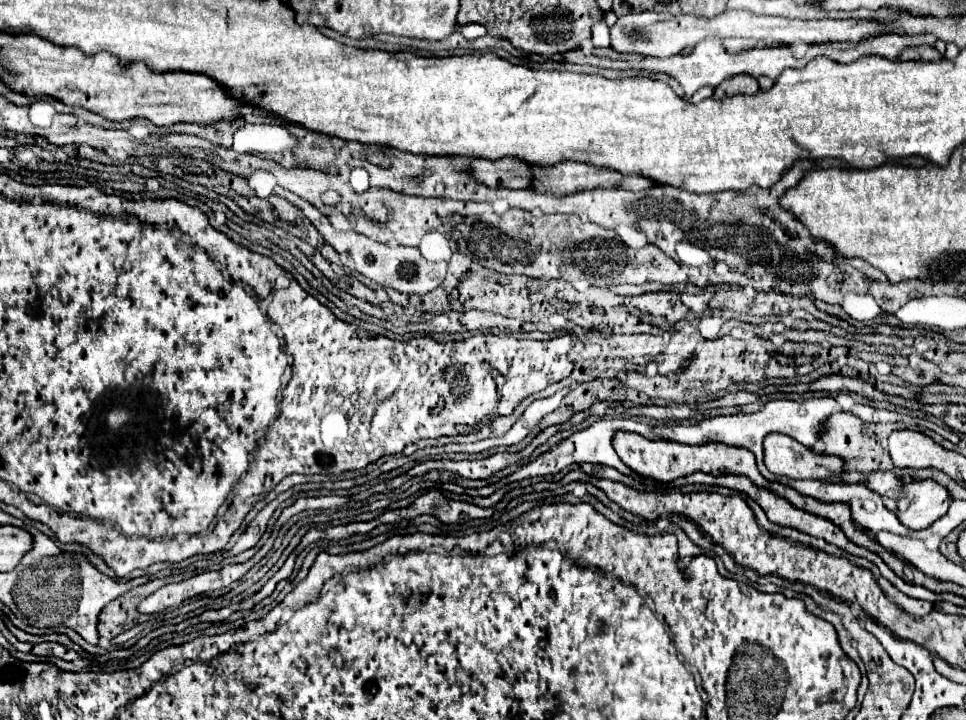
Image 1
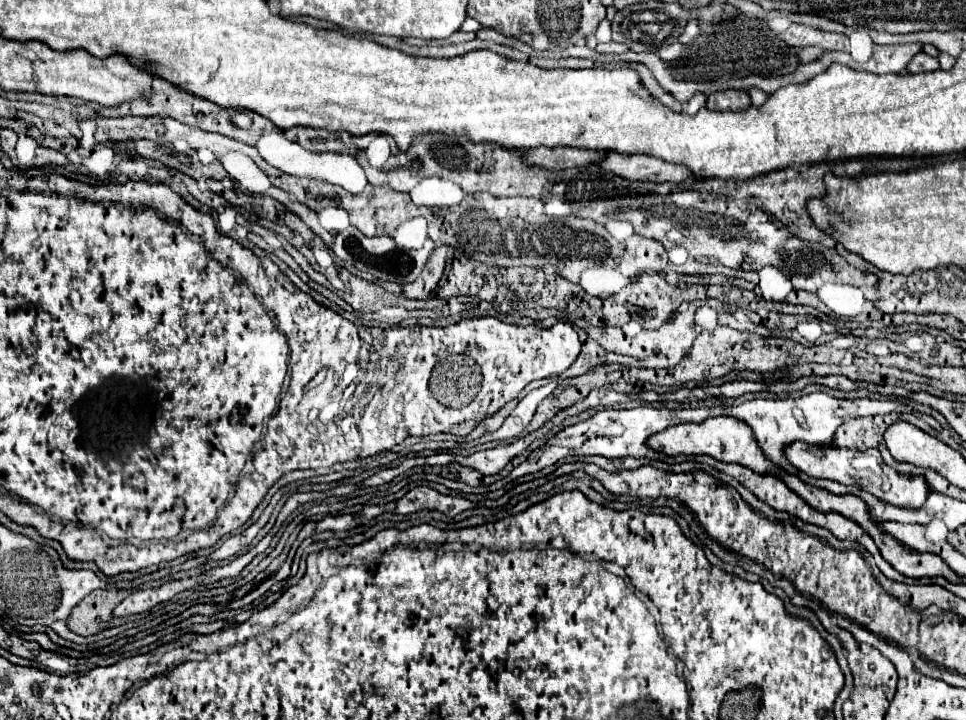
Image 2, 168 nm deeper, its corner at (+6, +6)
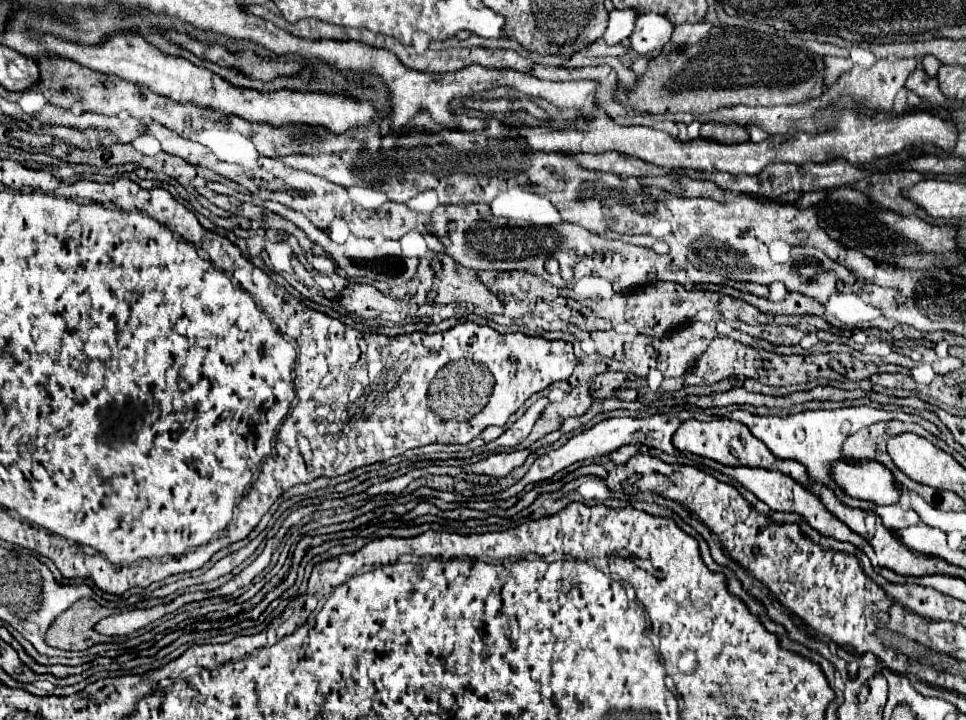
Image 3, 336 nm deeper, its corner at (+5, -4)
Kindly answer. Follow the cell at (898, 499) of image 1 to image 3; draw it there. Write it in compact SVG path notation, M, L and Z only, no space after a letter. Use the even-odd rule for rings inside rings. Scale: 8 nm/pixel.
M875 461L833 463L833 477L851 497L875 501L877 505L899 501L899 489L895 487L893 475Z

